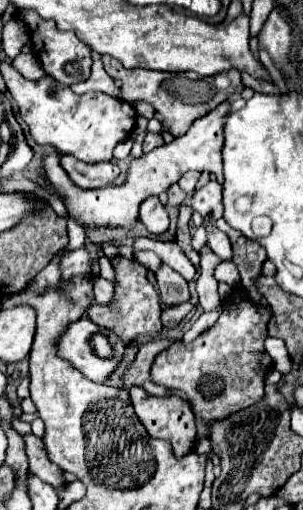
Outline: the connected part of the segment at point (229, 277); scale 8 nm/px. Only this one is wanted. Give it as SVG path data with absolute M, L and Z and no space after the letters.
M232 261L221 262L221 264L215 268L215 278L218 282L225 282L232 288L241 285L239 271Z

